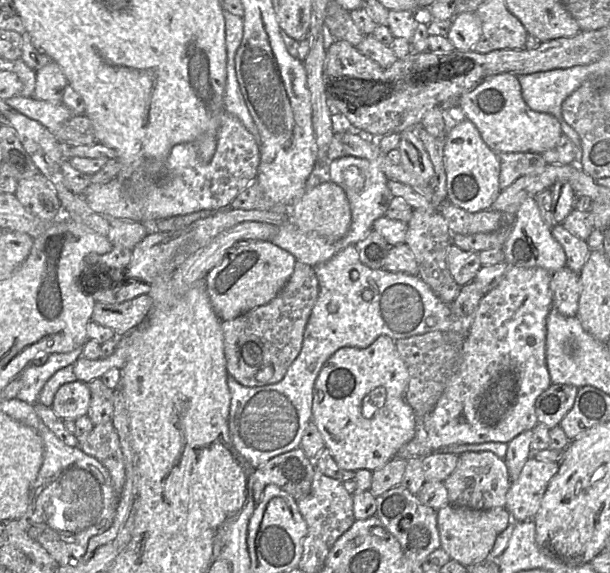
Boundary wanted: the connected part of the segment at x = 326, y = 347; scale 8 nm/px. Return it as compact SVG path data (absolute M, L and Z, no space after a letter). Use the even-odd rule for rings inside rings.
M349 245L331 259L316 265L314 271L319 282L319 295L305 328L302 348L288 368L283 379L275 384L248 387L228 375L231 394L229 431L236 450L251 467L258 468L271 458L300 447L300 442L312 417L313 388L319 372L326 361L343 347L367 348L379 336L389 336L397 341L434 331L453 327L450 305L444 303L419 275L393 273L372 269L363 264L355 245ZM351 272L358 272L358 279L351 278Z

